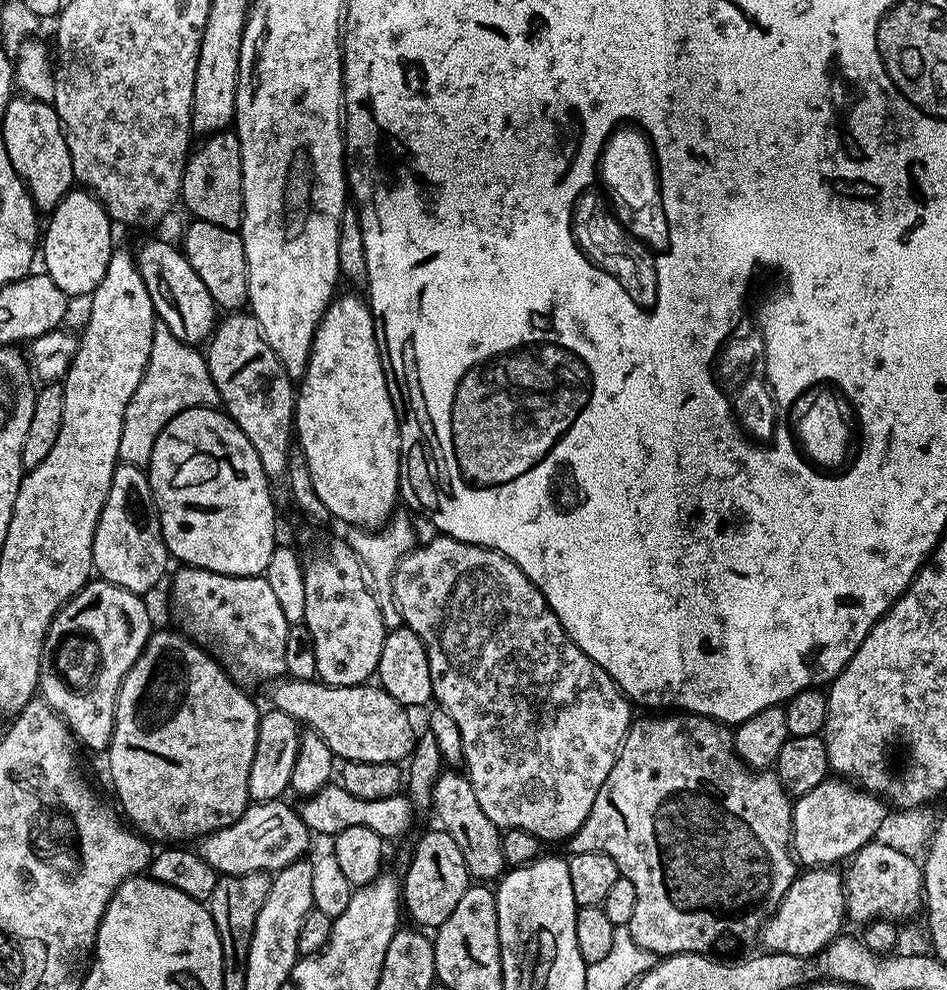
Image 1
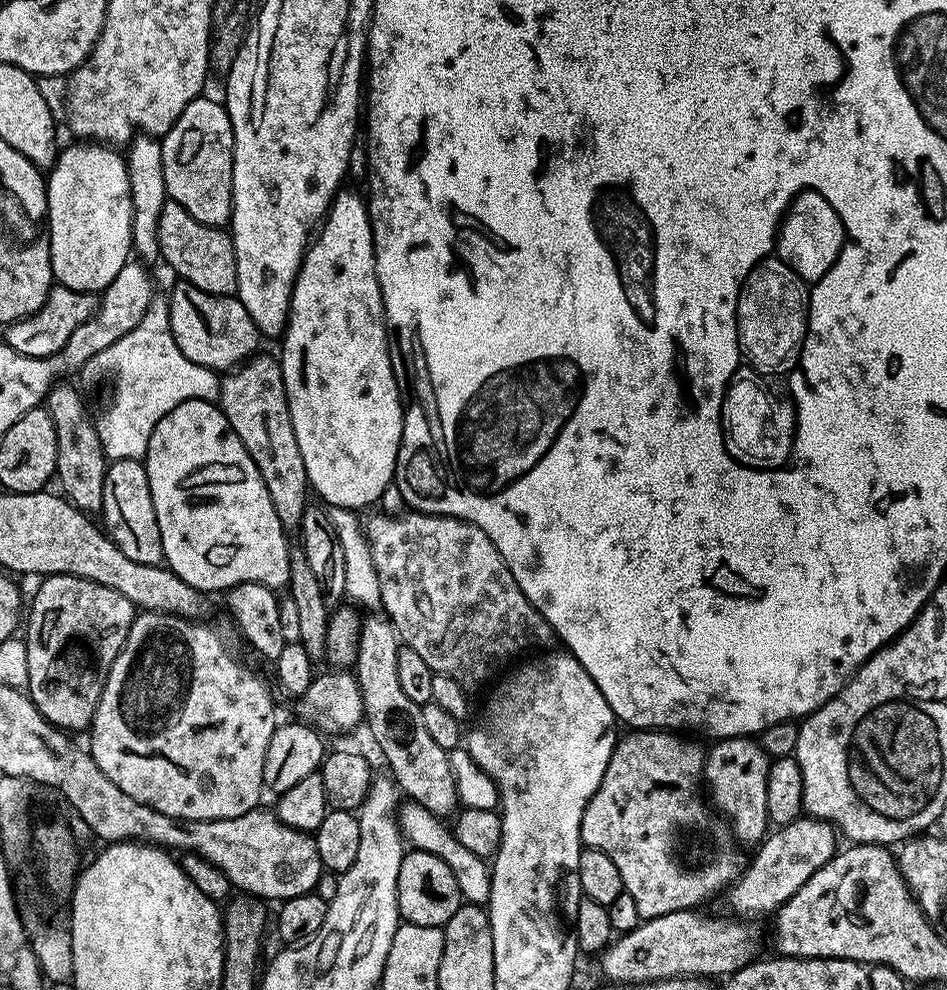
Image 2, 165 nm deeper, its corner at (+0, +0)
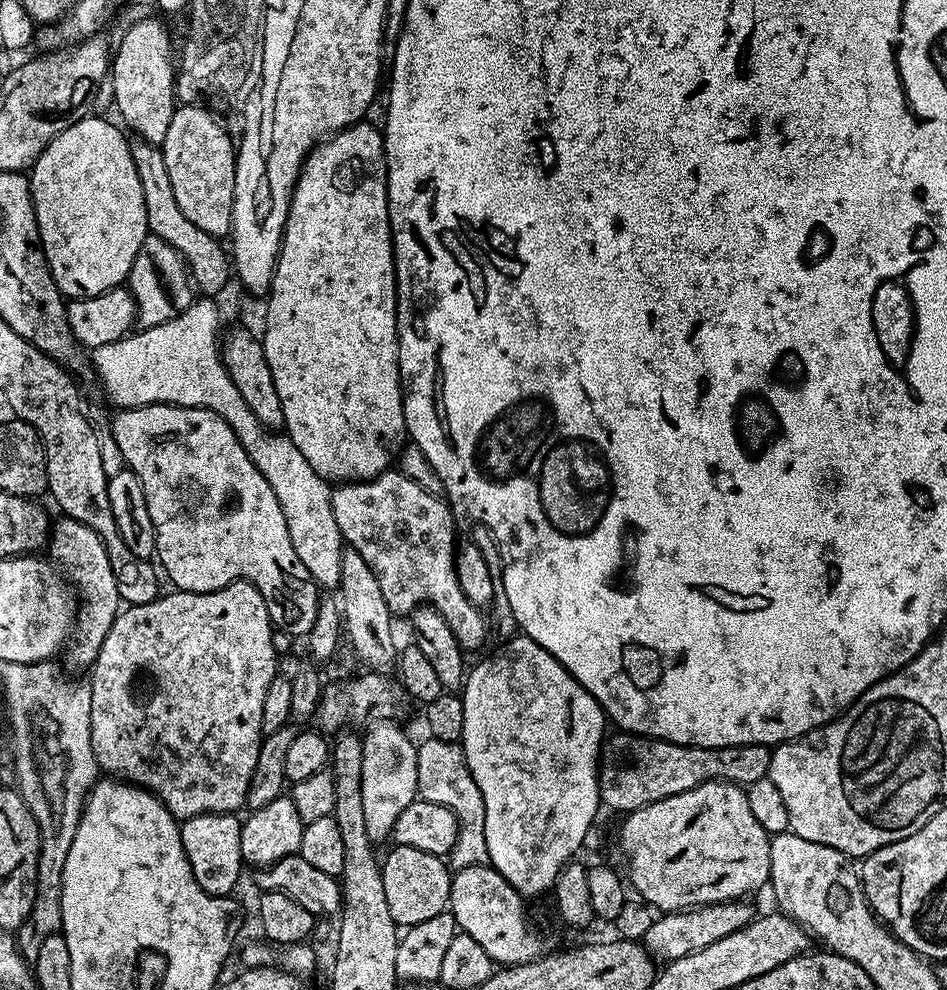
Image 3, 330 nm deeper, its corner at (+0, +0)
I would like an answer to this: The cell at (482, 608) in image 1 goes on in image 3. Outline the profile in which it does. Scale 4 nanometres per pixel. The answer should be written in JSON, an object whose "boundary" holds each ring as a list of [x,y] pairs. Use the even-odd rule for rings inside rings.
{"boundary":[[[385,470],[370,480],[337,483],[332,488],[332,509],[334,522],[338,522],[347,547],[358,550],[358,554],[366,558],[366,566],[374,570],[374,578],[378,578],[378,586],[382,586],[382,598],[386,598],[393,614],[411,613],[421,602],[431,604],[446,618],[446,626],[454,630],[454,638],[458,638],[461,648],[471,650],[483,646],[488,636],[488,620],[479,607],[467,600],[459,586],[456,573],[458,531],[452,508],[437,493],[426,491],[405,472]]]}

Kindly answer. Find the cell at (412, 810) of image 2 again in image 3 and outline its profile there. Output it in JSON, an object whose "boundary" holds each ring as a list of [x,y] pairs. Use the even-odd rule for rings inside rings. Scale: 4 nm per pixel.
{"boundary":[[[488,864],[466,866],[453,875],[448,908],[452,917],[456,919],[456,927],[459,931],[470,934],[486,950],[486,954],[490,954],[493,965],[525,964],[541,955],[539,938],[534,933],[528,932],[528,912],[524,909],[524,904],[525,897],[516,892],[514,886],[510,886],[510,882],[506,882],[506,878],[502,878],[502,874],[498,874],[496,868]]]}

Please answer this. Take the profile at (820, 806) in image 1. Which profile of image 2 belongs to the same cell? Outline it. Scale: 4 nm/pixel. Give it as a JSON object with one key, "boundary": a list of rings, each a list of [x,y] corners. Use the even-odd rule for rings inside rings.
{"boundary":[[[801,818],[777,827],[765,835],[755,849],[752,865],[741,871],[738,879],[727,893],[728,904],[744,918],[756,918],[759,912],[775,913],[786,901],[798,894],[798,890],[838,851],[838,833],[827,820]],[[776,831],[776,832],[775,832]],[[732,892],[732,893],[731,893]]]}

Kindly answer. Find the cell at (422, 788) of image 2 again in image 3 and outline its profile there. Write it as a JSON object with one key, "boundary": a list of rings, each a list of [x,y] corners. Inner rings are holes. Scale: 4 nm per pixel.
{"boundary":[[[345,547],[342,554],[338,603],[342,609],[347,641],[349,638],[352,642],[357,658],[365,664],[363,667],[381,674],[391,673],[398,659],[398,643],[396,644],[396,636],[392,633],[394,614],[386,598],[382,598],[382,586],[378,586],[378,578],[374,578],[374,570],[366,566],[366,558],[362,558],[358,550],[349,547]]]}

